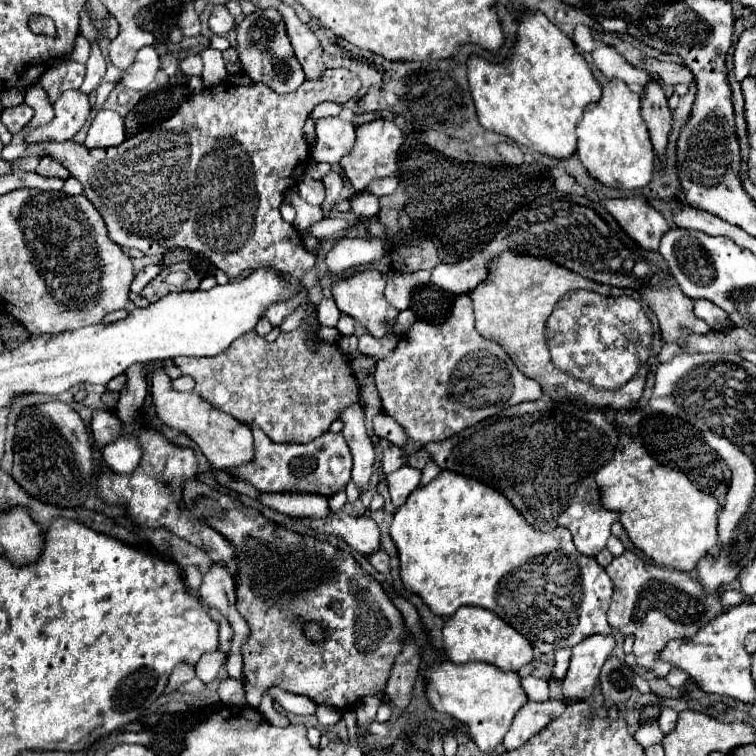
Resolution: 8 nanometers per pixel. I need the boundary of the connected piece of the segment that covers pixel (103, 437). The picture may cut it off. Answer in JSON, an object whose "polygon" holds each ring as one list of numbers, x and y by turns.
{"polygon":[[110,410,94,412,90,430,98,448,106,446,106,442,110,444,110,440,116,440,120,436,120,428,122,428,122,422,118,422,118,416,114,412]]}

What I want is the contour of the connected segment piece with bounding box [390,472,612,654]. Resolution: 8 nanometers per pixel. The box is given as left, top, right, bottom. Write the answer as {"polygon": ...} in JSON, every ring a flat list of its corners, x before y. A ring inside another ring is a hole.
{"polygon":[[440,472,428,486,414,490,406,504,396,510,390,524,390,536,398,548,400,580,404,588,418,594,436,616,450,618,460,606,492,610,526,636,542,654,572,648,592,634,612,634,612,626,606,618,612,598,612,580,608,580,604,568,594,558,582,556,574,548,570,530,556,528,544,534,530,528,500,492,486,488,486,484,478,484,478,480],[550,554,552,562,536,562]]}

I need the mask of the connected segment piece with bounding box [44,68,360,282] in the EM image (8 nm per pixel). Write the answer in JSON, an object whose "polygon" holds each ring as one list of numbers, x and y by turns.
{"polygon":[[344,68,326,70,322,80,306,80,298,90,288,94,276,94,264,84,218,84,206,88,206,112,180,112,178,108,170,120,128,138,120,146,84,152,82,144,68,140,50,142,44,148,48,156,62,162,84,184,84,194,102,214,108,236,124,250,138,248,150,256,164,256,174,248,190,248,208,256,228,278,236,278,246,270,272,268,302,282,304,274,314,268,316,256,302,246,300,232,282,220,278,208,284,194,302,180,310,156,302,126,310,112,326,100,346,104,358,90,358,76]]}

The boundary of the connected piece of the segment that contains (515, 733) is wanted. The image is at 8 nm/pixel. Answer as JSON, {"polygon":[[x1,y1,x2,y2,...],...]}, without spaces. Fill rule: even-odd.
{"polygon":[[546,700,546,702,526,702,526,708,522,708,506,734,506,750,522,746,526,740,530,740,534,734,538,734,550,720,558,718,564,712,566,704,560,700]]}

